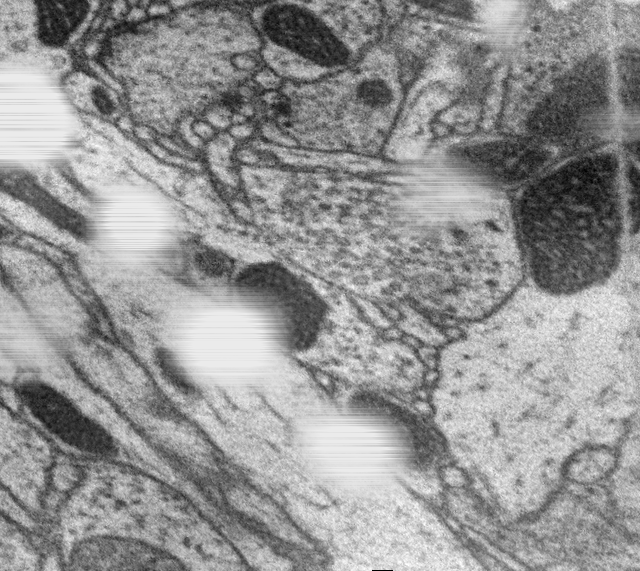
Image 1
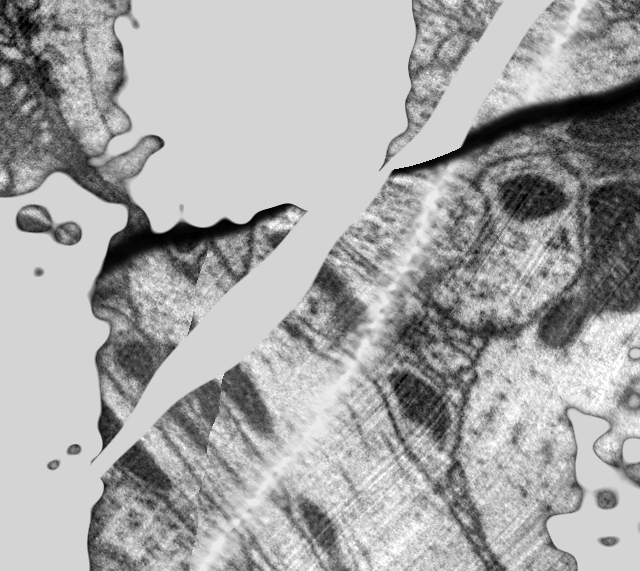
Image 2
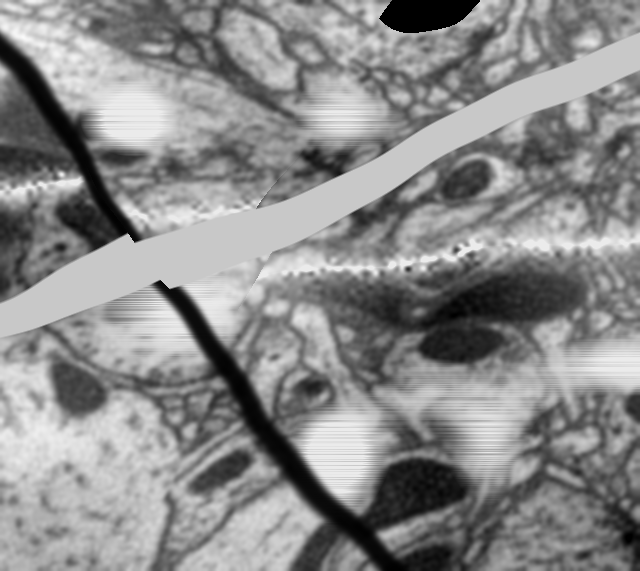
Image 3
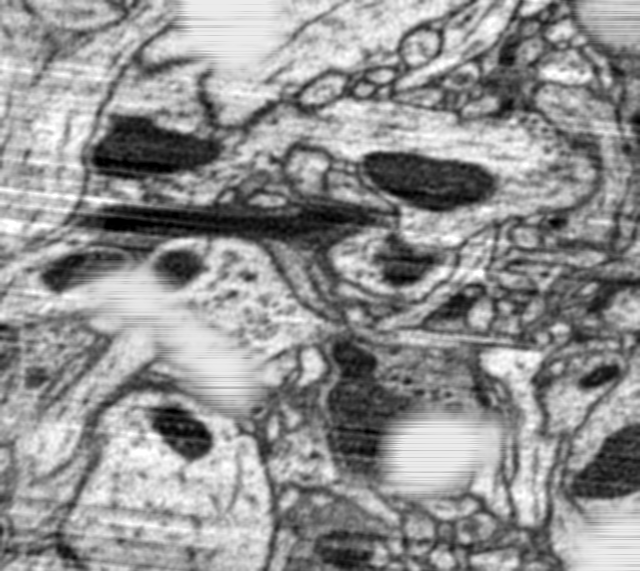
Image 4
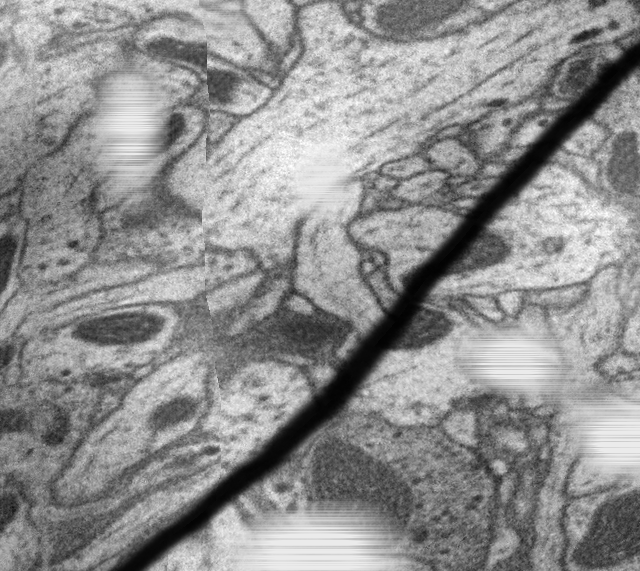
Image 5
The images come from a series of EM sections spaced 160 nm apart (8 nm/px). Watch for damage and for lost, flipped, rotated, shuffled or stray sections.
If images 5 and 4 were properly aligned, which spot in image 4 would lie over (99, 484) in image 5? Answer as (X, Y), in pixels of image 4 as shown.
(78, 418)

